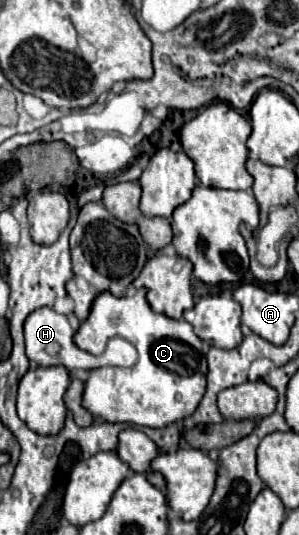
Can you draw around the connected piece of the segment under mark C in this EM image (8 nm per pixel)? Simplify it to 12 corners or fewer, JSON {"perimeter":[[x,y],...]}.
{"perimeter":[[145,288],[103,292],[75,332],[99,356],[131,342],[101,366],[83,408],[109,424],[165,428],[207,390],[191,324],[153,312]]}

